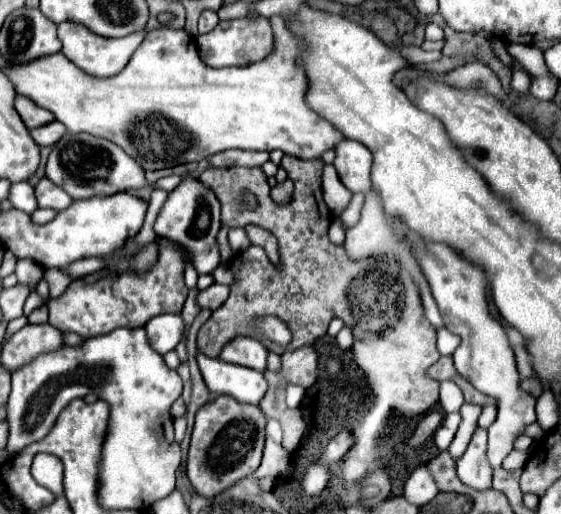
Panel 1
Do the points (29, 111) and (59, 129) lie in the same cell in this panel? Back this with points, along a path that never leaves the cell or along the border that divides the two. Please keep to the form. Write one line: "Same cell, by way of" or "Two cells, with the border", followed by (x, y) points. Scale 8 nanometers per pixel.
Two cells, with the border (30, 131), (34, 130), (35, 128), (40, 128), (41, 126), (45, 126), (45, 124), (49, 124), (49, 122), (53, 122), (53, 120), (56, 119)

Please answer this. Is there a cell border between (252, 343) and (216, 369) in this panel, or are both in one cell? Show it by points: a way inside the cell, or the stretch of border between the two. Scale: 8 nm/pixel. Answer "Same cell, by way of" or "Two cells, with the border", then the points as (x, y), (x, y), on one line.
Two cells, with the border (219, 359), (223, 359), (225, 362), (230, 362), (231, 364), (246, 366), (255, 370), (260, 370), (264, 373)

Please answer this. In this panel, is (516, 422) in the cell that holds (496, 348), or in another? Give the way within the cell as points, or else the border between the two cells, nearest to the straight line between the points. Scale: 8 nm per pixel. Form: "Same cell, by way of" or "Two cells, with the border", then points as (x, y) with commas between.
Same cell, by way of (515, 421)

